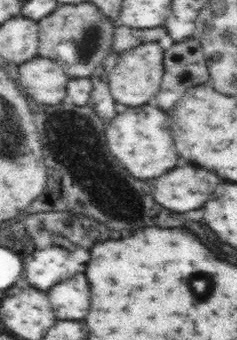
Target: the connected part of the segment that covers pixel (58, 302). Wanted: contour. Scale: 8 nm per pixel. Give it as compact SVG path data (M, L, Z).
M82 273L74 275L68 281L54 285L48 293L48 299L54 307L54 313L62 321L82 321L88 315L90 307L90 285Z

